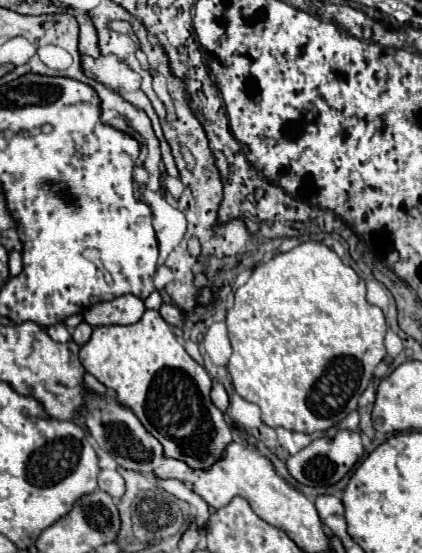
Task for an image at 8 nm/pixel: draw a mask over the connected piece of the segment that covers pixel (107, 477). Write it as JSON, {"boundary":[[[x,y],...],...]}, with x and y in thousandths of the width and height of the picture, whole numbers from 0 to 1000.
{"boundary":[[[242,848],[237,852],[237,859],[232,859],[232,881],[242,888],[251,888],[256,895],[265,895],[270,902],[284,902],[294,895],[294,888],[299,888],[289,859],[280,852],[270,852],[270,848]]]}

